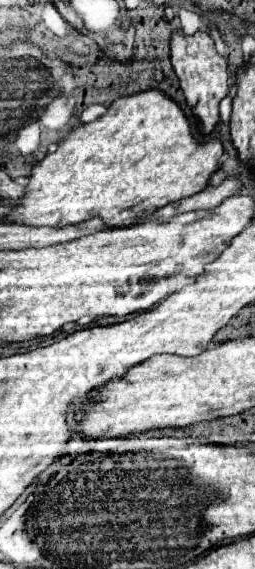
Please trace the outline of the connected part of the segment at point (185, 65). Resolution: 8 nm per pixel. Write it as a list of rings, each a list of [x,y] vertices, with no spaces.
[[[177,32],[171,40],[171,64],[185,94],[185,102],[199,122],[199,132],[203,136],[213,134],[219,124],[219,102],[229,92],[227,60],[215,50],[213,38],[209,34],[197,32],[195,36],[185,36]]]

